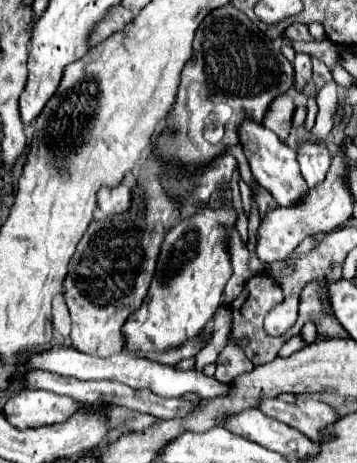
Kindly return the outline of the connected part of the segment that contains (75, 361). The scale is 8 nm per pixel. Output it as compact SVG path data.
M52 347L50 351L30 355L28 365L32 369L42 369L42 371L54 371L58 375L66 377L76 377L76 379L110 379L124 383L128 387L138 387L138 389L150 389L152 393L160 397L182 397L186 393L196 393L200 399L216 399L216 397L226 397L232 391L232 383L222 383L214 377L206 377L202 371L182 371L174 365L164 365L160 361L152 361L144 355L134 355L134 353L118 353L114 357L90 357L84 355L72 347Z

